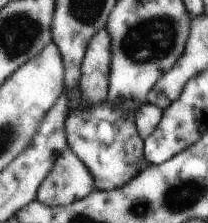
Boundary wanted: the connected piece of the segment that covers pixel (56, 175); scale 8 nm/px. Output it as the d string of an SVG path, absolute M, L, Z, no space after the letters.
M71 148L64 149L37 190L37 200L48 206L68 206L87 198L96 179Z

